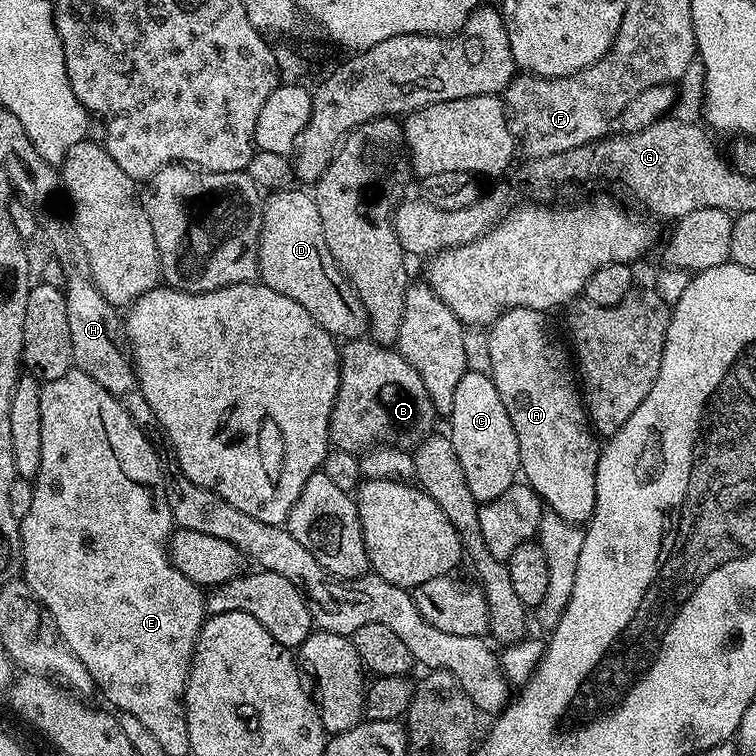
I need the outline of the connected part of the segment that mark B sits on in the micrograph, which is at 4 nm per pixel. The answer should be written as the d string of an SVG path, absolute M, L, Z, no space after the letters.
M357 338L340 348L340 385L328 435L332 448L357 454L377 446L412 450L433 435L436 419L438 413L426 394L426 382L395 347Z

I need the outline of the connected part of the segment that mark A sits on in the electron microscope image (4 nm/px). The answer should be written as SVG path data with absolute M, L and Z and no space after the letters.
M511 308L509 312L504 312L487 329L488 341L490 342L490 366L492 381L498 390L498 398L502 398L502 406L506 406L506 414L510 414L510 422L514 426L514 434L518 434L518 450L520 451L520 472L523 479L529 484L541 500L555 515L561 516L564 520L569 520L571 524L583 525L592 519L592 511L596 505L596 467L602 448L598 441L597 433L594 431L588 413L584 411L584 401L582 393L578 387L577 377L574 375L574 364L570 359L569 349L562 341L556 337L556 332L552 329L552 324L548 321L549 317L545 313L534 310L533 308Z

